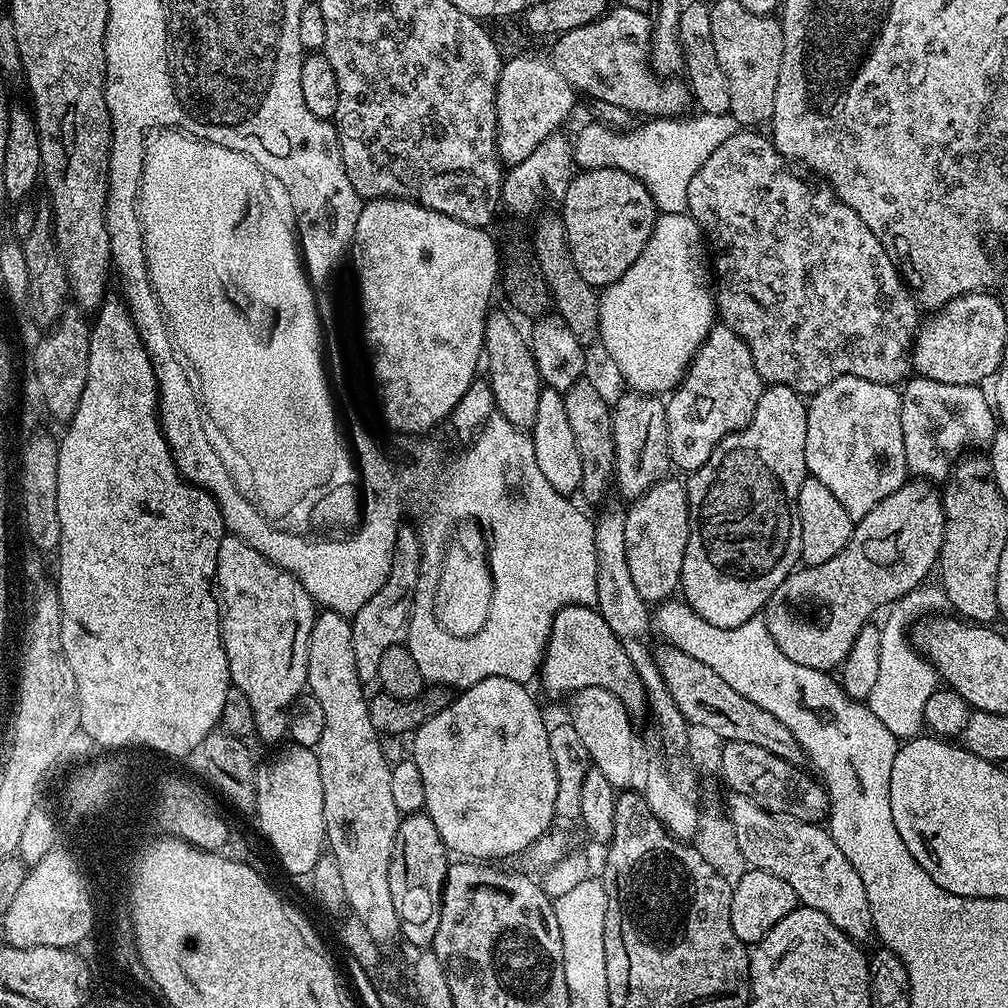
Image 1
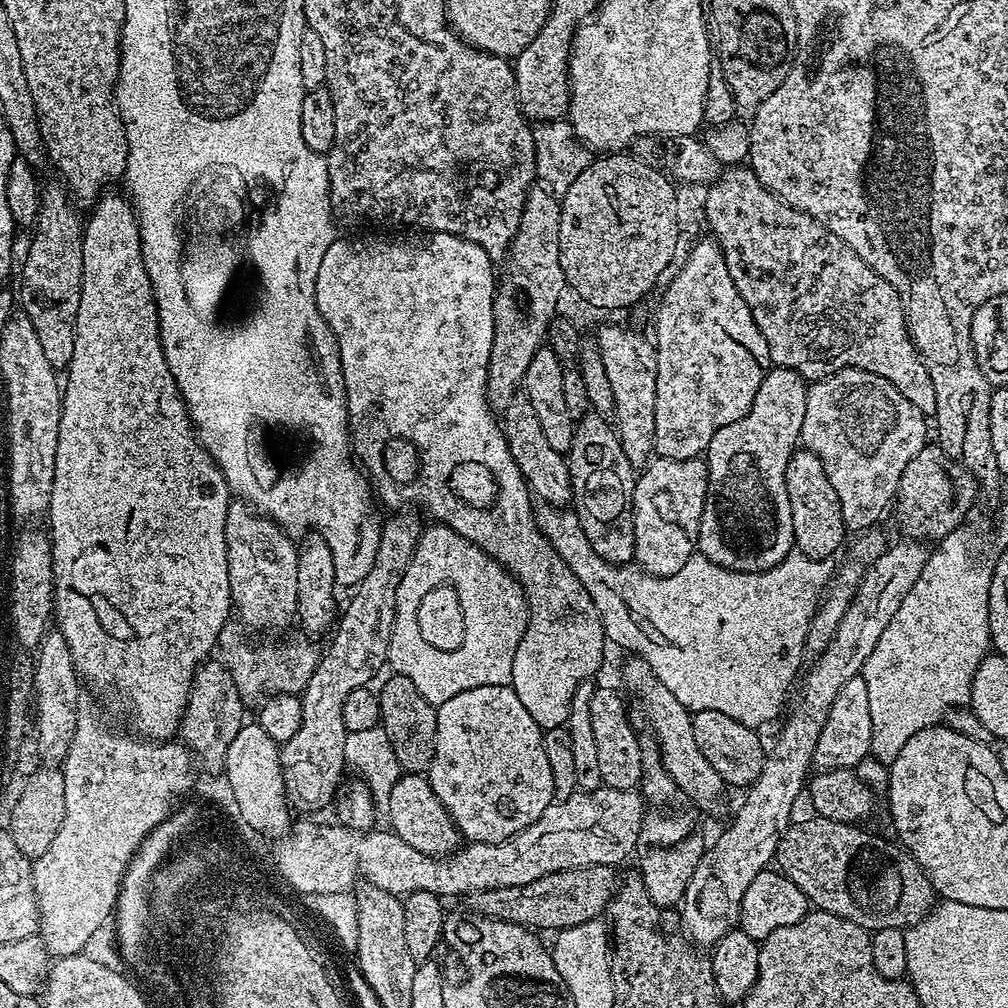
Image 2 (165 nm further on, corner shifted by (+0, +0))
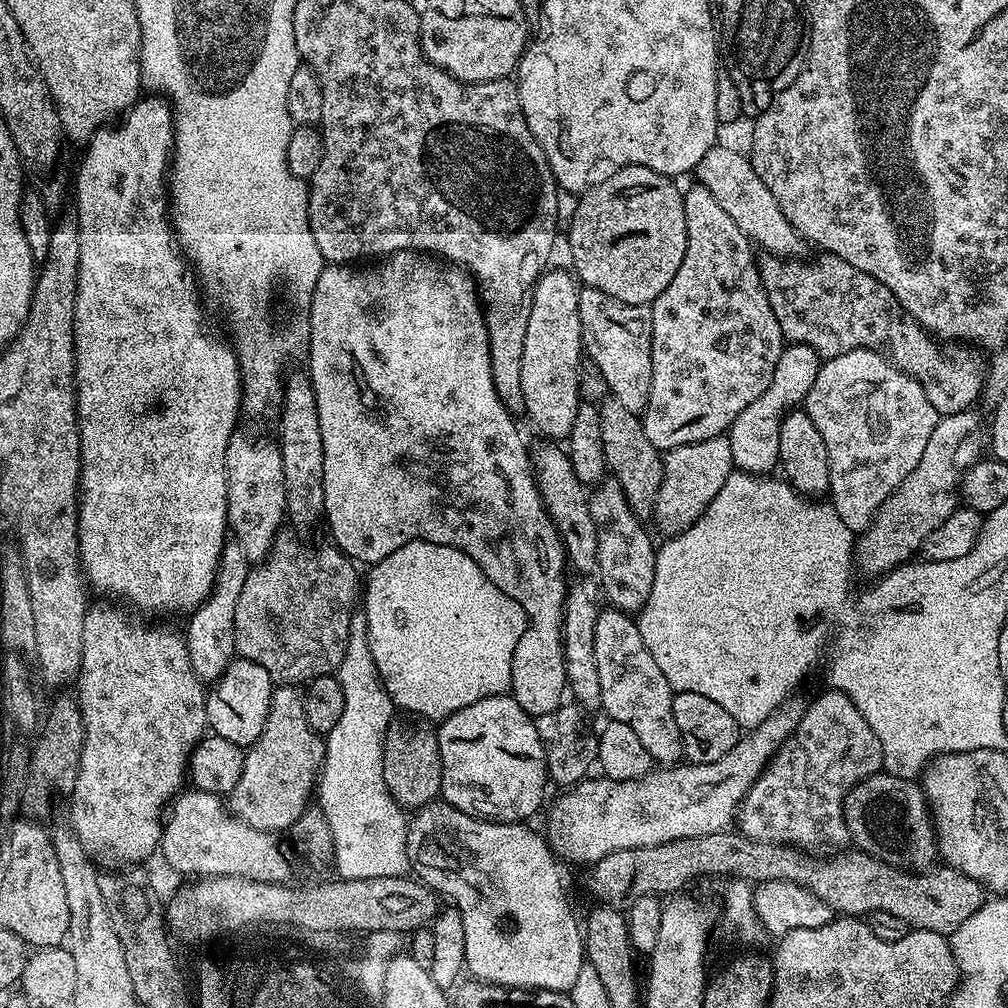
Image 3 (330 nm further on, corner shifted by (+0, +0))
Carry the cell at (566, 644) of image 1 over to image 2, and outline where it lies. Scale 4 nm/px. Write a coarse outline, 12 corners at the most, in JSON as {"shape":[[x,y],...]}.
{"shape":[[445,232],[316,286],[351,451],[512,573],[510,686],[567,725],[606,637],[488,398],[498,283]]}

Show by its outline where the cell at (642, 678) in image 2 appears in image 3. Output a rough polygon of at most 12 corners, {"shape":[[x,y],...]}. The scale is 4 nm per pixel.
{"shape":[[627,612],[594,626],[600,708],[681,763],[673,690]]}

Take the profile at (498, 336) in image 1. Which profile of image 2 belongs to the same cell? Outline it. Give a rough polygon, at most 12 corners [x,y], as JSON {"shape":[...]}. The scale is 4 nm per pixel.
{"shape":[[523,394],[503,408],[508,449],[532,494],[571,505],[565,453]]}

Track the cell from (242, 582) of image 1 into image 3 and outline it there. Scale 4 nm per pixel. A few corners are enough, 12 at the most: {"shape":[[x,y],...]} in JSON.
{"shape":[[233,432],[228,527],[249,561],[286,524],[279,443]]}

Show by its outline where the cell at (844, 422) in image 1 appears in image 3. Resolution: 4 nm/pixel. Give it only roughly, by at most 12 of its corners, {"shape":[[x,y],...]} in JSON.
{"shape":[[865,348],[824,360],[802,408],[854,534],[941,418]]}

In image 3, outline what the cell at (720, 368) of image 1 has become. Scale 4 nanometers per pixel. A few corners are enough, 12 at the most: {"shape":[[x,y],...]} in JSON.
{"shape":[[698,182],[652,310],[646,438],[727,433],[786,347],[754,245]]}

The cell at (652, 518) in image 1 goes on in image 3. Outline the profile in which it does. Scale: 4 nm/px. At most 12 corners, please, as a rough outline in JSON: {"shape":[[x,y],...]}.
{"shape":[[727,435],[663,453],[654,521],[677,536],[734,470]]}

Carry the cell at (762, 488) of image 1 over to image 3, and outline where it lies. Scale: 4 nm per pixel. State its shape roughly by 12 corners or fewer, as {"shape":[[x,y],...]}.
{"shape":[[788,344],[770,386],[726,435],[739,471],[779,465],[778,430],[803,405],[821,356]]}

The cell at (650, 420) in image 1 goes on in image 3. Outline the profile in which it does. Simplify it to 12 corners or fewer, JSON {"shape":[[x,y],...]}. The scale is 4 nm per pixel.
{"shape":[[580,288],[587,359],[611,399],[650,398],[652,310]]}

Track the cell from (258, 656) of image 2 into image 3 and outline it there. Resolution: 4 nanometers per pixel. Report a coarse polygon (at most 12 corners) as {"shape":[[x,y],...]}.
{"shape":[[292,530],[249,571],[237,653],[280,686],[335,673],[362,588]]}

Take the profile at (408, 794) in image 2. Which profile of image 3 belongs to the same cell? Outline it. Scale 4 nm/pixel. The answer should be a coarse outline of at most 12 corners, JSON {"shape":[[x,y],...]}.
{"shape":[[443,802],[411,875],[449,896],[469,977],[571,993],[586,966],[557,857]]}

